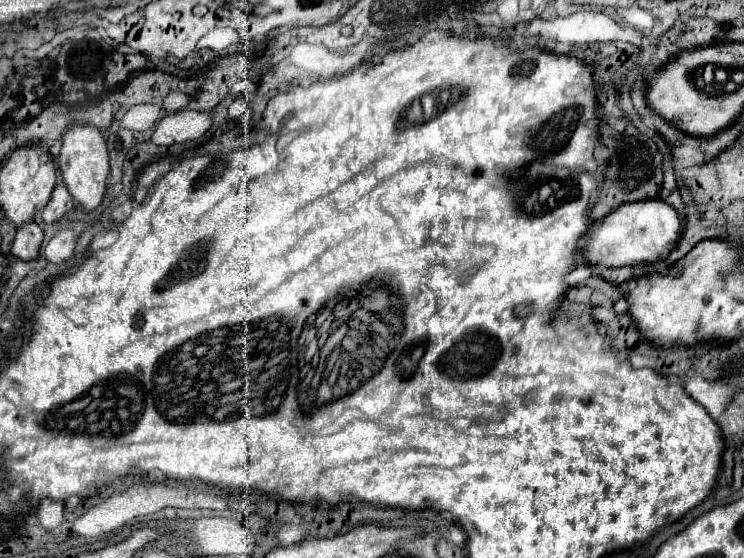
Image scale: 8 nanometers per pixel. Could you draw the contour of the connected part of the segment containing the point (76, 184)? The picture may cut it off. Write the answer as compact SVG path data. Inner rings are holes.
M71 124L63 134L61 142L63 146L59 154L59 168L63 182L67 184L71 196L77 200L79 206L83 206L85 210L97 208L103 200L107 188L107 176L109 176L109 154L107 154L103 132L89 124Z

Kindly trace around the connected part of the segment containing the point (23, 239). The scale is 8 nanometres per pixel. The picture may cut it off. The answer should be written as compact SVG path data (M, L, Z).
M27 222L17 228L17 236L11 246L11 254L21 260L33 260L39 254L41 242L43 242L43 230L35 222Z

